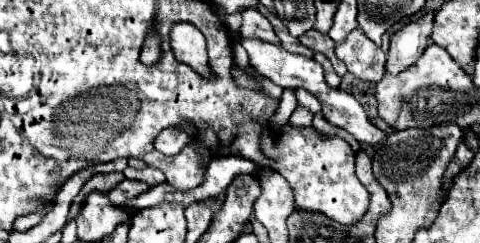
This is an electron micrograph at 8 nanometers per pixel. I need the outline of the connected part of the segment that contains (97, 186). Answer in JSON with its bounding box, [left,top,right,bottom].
[69,172,123,220]

